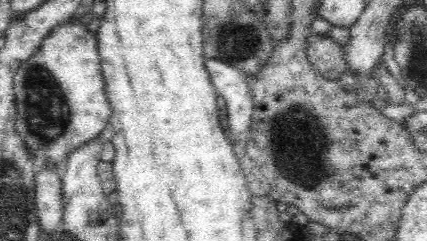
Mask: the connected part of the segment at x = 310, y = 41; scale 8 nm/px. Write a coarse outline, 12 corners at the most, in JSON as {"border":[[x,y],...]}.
{"border":[[312,33],[306,57],[324,79],[350,71],[342,46]]}

